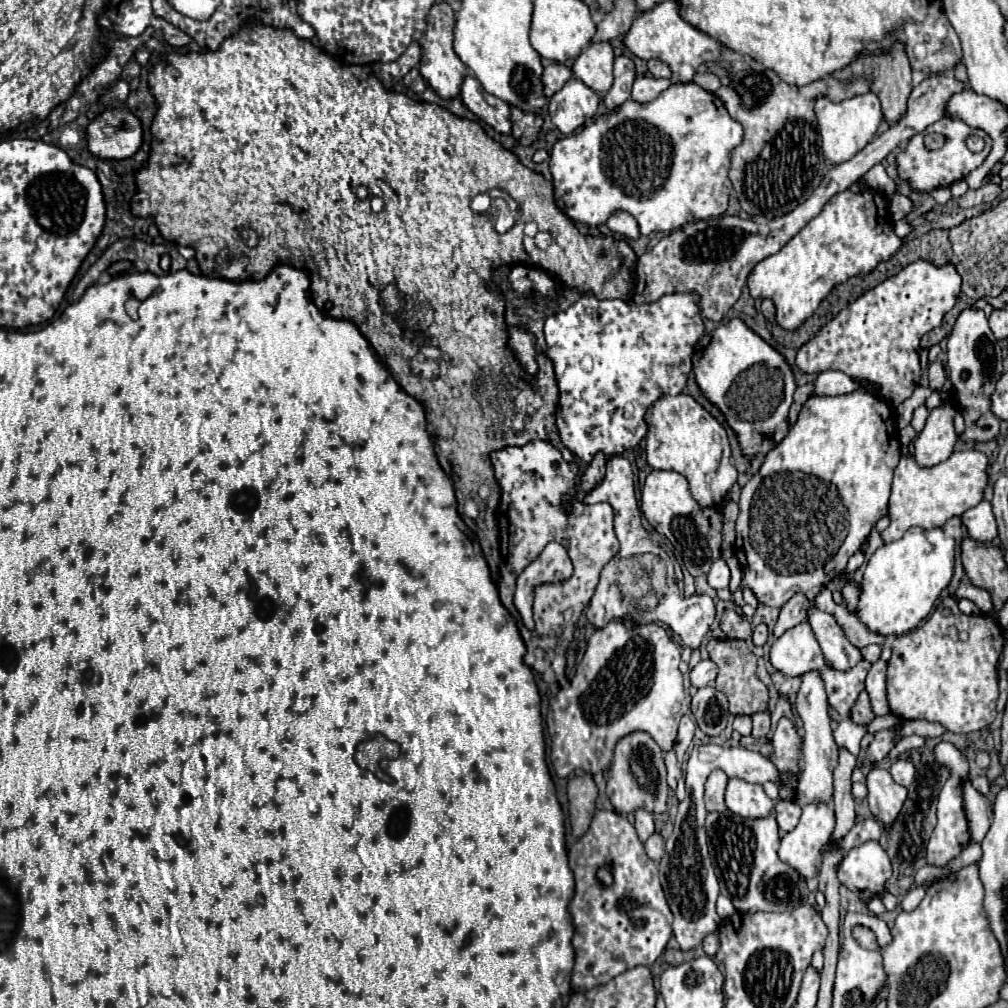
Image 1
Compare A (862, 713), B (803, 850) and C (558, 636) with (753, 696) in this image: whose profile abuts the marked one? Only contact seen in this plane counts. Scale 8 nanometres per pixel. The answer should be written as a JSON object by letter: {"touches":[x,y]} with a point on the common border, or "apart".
{"A":"apart","B":"apart","C":"apart"}

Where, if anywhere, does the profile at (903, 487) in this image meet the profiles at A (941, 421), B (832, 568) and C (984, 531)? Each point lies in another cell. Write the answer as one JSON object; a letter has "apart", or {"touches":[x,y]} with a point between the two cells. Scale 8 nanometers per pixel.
{"A":{"touches":[935,463]},"B":{"touches":[891,482]},"C":{"touches":[972,507]}}

